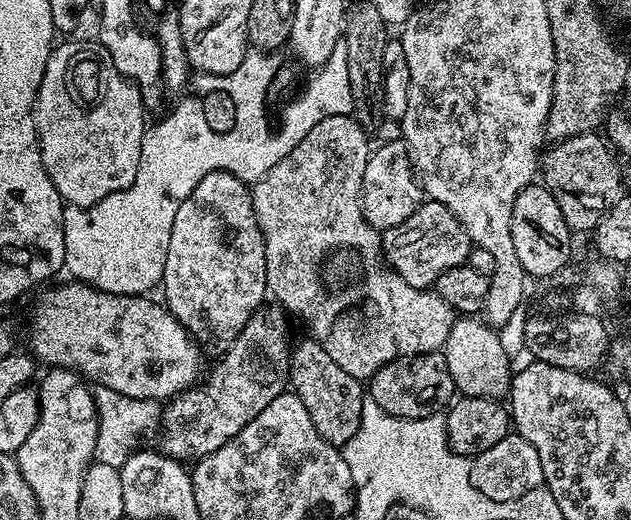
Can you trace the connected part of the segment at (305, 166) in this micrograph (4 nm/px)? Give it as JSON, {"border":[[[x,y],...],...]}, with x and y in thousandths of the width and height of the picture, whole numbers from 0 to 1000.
{"border":[[[550,219],[518,223],[518,231],[506,231],[506,238],[499,238],[499,246],[493,246],[493,254],[487,254],[487,262],[480,262],[480,269],[474,269],[474,277],[468,277],[468,285],[461,285],[461,292],[455,292],[455,300],[448,300],[448,308],[442,308],[442,315],[436,315],[436,323],[429,323],[429,331],[423,331],[423,338],[412,342],[398,365],[404,415],[410,423],[410,438],[417,446],[420,463],[422,560],[429,567],[431,579],[437,587],[452,590],[460,606],[483,617],[483,627],[490,633],[485,637],[509,663],[512,677],[518,677],[518,685],[525,685],[525,692],[531,692],[531,700],[537,700],[537,708],[544,708],[544,715],[574,731],[590,727],[594,715],[601,715],[601,708],[607,708],[615,696],[626,694],[628,688],[650,688],[659,681],[683,681],[697,675],[704,667],[721,617],[718,588],[708,585],[708,577],[702,577],[693,567],[691,556],[666,558],[658,554],[651,546],[645,546],[645,538],[639,538],[626,521],[618,519],[615,510],[585,512],[585,488],[602,490],[605,487],[605,452],[575,415],[572,398],[575,331],[582,323],[582,308],[588,294],[585,265],[586,260],[559,223]]]}

